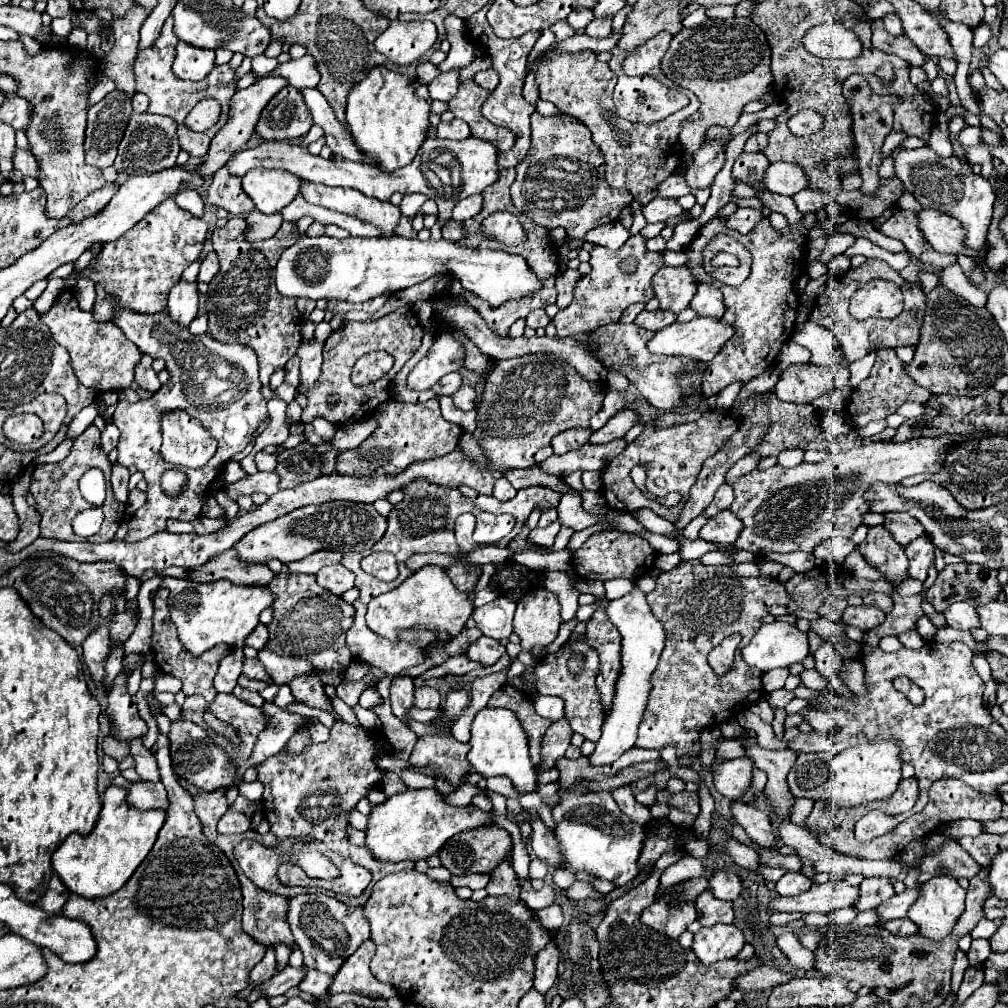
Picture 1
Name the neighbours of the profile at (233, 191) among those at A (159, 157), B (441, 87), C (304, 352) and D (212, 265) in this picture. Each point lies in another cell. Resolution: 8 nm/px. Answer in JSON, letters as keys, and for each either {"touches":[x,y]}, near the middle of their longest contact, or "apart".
{"A":"apart","B":"apart","C":"apart","D":"apart"}

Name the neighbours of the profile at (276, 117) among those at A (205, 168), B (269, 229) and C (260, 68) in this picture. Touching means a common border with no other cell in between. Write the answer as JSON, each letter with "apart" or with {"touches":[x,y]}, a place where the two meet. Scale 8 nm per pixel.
{"A":{"touches":[266,105]},"B":"apart","C":"apart"}

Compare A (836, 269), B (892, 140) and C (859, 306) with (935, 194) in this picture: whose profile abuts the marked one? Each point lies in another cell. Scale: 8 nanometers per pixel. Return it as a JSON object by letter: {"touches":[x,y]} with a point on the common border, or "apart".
{"A":"apart","B":{"touches":[892,150]},"C":"apart"}

